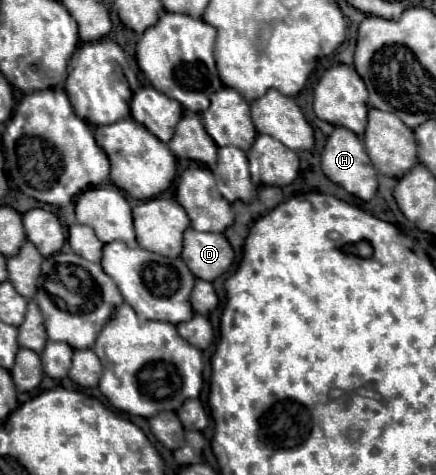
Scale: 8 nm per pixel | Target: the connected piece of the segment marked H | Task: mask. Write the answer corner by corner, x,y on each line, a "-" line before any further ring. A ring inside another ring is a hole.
335,126
333,134
327,138
327,144
321,154
321,170
331,182
335,182
337,186
345,188
349,194
361,200
371,200
377,192
377,172
369,162
363,142
357,138
357,134
343,126

